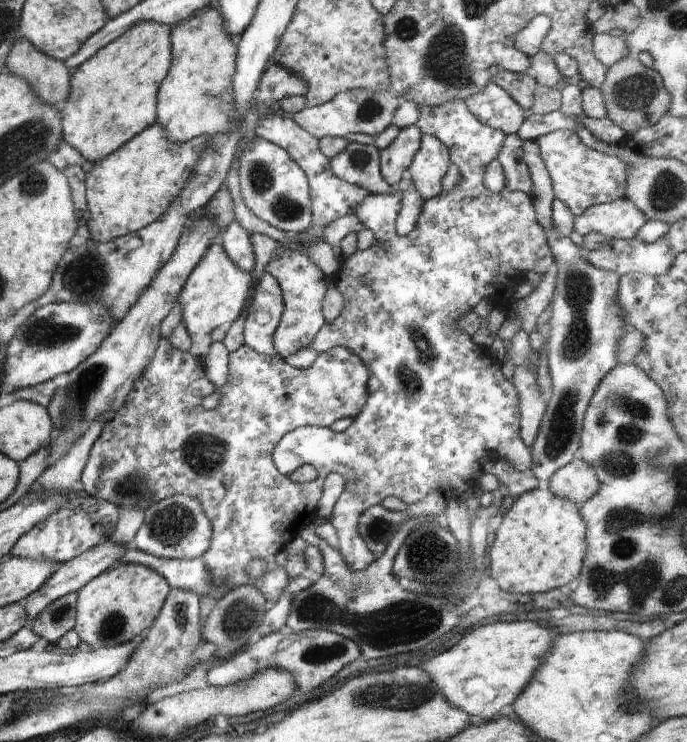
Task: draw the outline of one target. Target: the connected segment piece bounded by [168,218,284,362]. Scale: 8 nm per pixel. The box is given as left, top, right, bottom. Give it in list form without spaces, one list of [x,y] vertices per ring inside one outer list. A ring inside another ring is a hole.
[[[235,218],[206,249],[179,294],[177,302],[182,305],[183,322],[168,338],[172,346],[189,351],[197,361],[204,362],[213,342],[210,334],[219,327],[225,329],[222,342],[229,352],[245,344],[261,355],[278,355],[273,334],[283,313],[282,291],[271,274],[253,269],[254,259],[250,233]],[[258,272],[265,273],[258,278]]]

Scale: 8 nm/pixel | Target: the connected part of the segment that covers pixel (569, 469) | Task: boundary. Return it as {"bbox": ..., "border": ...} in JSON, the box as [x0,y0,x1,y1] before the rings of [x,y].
{"bbox":[549,457,599,506],"border":[[[581,457],[574,458],[549,478],[552,494],[571,500],[579,506],[592,498],[599,488],[595,468]]]}

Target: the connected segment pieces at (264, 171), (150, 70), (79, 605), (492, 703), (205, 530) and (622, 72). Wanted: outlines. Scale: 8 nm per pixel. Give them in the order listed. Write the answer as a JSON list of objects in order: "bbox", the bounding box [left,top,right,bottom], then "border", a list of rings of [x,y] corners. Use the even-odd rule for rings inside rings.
[{"bbox":[238,134,313,234],"border":[[[257,134],[242,150],[238,162],[240,194],[248,210],[280,230],[304,234],[313,215],[309,185],[306,173],[289,152]]]},{"bbox":[60,21,172,162],"border":[[[154,21],[132,25],[72,73],[68,106],[60,112],[63,138],[85,160],[100,162],[157,122],[157,92],[172,66],[171,29]]]},{"bbox":[74,562,171,649],"border":[[[120,562],[77,590],[74,630],[93,649],[108,648],[134,642],[148,631],[164,606],[171,586],[155,570],[134,563]]]},{"bbox":[421,620,555,721],"border":[[[504,620],[484,624],[460,637],[458,644],[433,655],[421,669],[453,707],[491,721],[494,714],[510,710],[510,704],[524,690],[543,658],[547,658],[555,636],[537,621]]]},{"bbox":[126,493,213,560],"border":[[[180,493],[173,494],[160,502],[153,502],[144,511],[144,514],[141,529],[126,548],[142,550],[142,552],[157,557],[178,560],[195,559],[208,550],[213,533],[212,523],[197,498]]]},{"bbox":[600,56,670,134],"border":[[[635,56],[624,57],[616,64],[608,66],[600,88],[606,117],[628,134],[656,124],[664,113],[668,113],[670,106],[670,94],[664,90],[662,82],[662,77],[656,69],[650,64],[640,62]]]}]

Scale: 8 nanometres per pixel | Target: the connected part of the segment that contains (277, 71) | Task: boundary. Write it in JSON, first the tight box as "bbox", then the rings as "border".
{"bbox":[255,62,308,116],"border":[[[274,62],[262,73],[255,94],[258,95],[257,112],[266,116],[279,111],[279,100],[287,96],[304,95],[308,90],[305,80],[296,73]]]}

